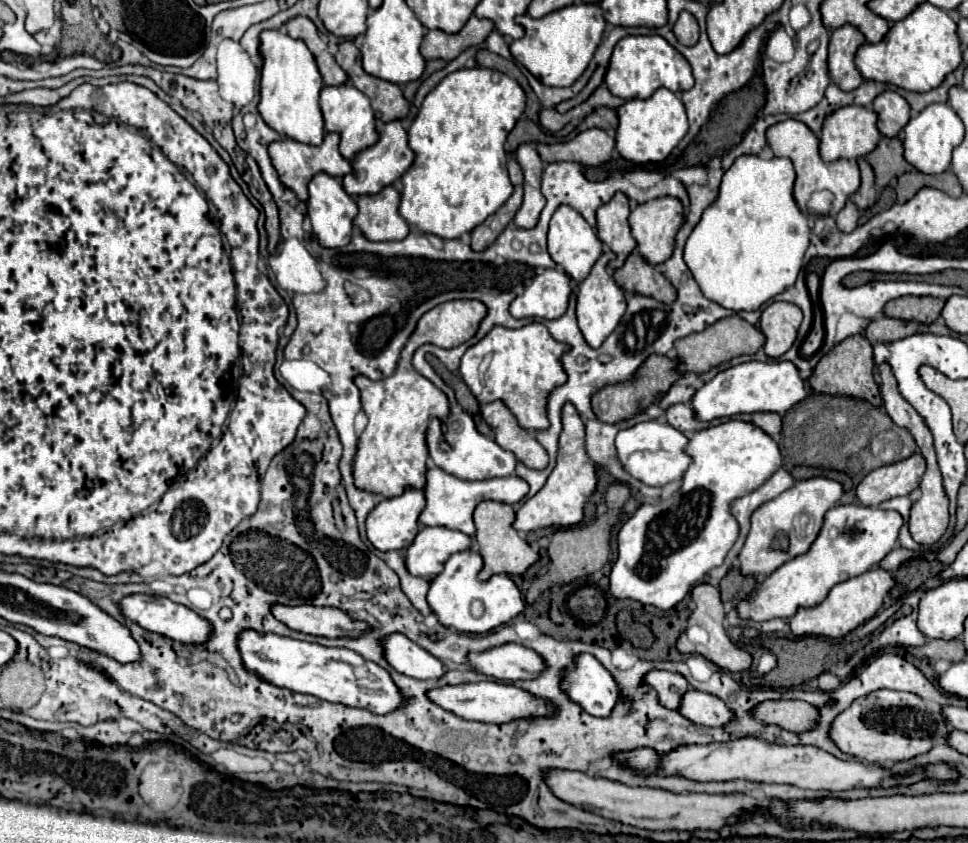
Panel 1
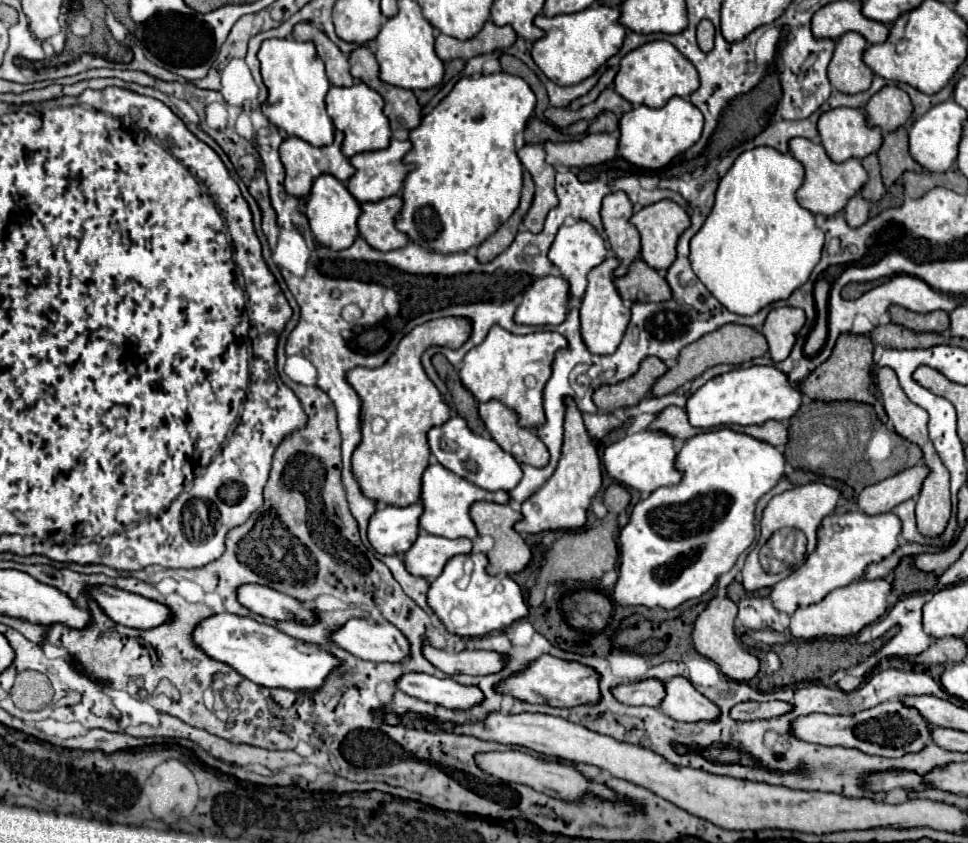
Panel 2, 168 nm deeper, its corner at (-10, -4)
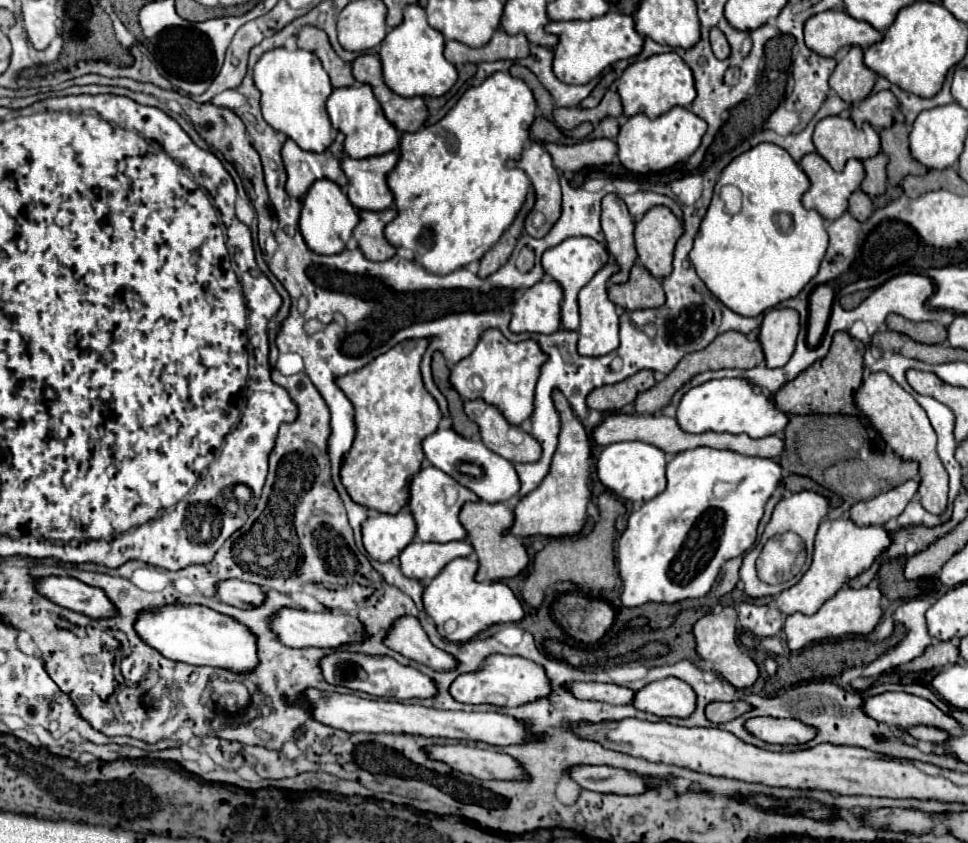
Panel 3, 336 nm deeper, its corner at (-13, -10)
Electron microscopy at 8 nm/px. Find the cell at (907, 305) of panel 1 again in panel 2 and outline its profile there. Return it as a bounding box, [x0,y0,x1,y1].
[888,306,950,332]

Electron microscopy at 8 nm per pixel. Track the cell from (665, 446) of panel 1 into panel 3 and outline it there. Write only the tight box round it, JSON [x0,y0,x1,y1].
[597,442,667,502]

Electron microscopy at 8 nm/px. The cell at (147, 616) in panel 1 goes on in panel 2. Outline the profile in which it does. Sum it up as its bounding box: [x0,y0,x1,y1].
[86,586,170,630]

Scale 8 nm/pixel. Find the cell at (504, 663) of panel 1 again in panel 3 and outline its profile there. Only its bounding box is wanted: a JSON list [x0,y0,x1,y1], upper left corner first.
[387,616,459,672]

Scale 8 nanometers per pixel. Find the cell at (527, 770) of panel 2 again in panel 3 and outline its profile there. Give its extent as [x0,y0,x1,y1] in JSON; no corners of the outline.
[427,744,529,780]

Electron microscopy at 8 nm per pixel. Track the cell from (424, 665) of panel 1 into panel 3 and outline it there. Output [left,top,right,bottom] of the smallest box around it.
[271,608,367,650]

